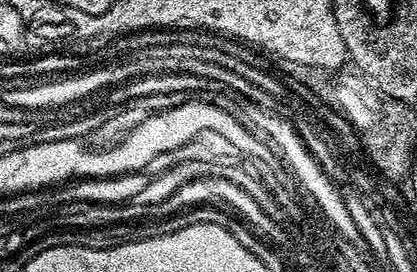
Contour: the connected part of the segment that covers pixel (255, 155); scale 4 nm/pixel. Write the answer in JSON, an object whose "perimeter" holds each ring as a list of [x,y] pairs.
{"perimeter":[[[191,101],[185,102],[183,106],[171,108],[169,111],[157,110],[148,119],[142,121],[141,124],[125,134],[123,138],[119,140],[111,148],[112,151],[112,163],[116,169],[123,169],[128,173],[139,172],[139,167],[143,163],[148,163],[151,159],[156,159],[163,156],[165,153],[178,150],[180,146],[186,145],[192,138],[198,137],[200,133],[208,129],[210,125],[219,125],[221,128],[226,129],[231,144],[234,145],[234,149],[241,156],[249,155],[253,164],[258,161],[262,161],[263,164],[267,164],[268,170],[273,176],[278,177],[281,181],[289,178],[290,172],[284,168],[284,163],[275,155],[273,148],[267,143],[263,143],[256,135],[251,135],[246,128],[240,123],[236,122],[233,115],[228,115],[224,111],[219,111],[214,105],[210,105],[206,101],[200,101],[200,103],[191,103]]]}

